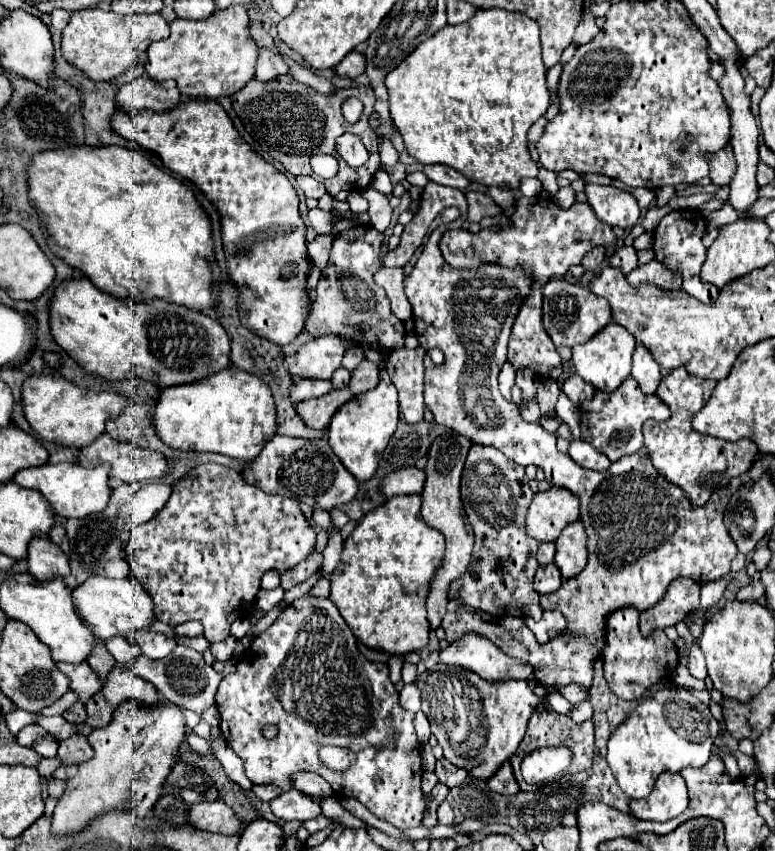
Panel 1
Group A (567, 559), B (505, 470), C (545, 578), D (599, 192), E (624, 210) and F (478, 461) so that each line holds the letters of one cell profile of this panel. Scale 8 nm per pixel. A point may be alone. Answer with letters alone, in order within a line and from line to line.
A
B F
C
D E

